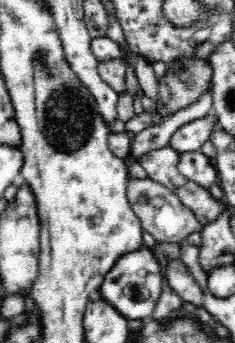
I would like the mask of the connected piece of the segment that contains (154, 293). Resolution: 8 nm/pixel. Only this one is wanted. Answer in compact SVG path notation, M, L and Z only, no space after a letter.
M147 246L139 247L139 251L127 253L111 267L111 271L105 275L104 283L96 294L97 298L103 298L105 302L112 305L119 314L127 320L145 320L153 314L155 305L160 299L163 288L163 268Z

